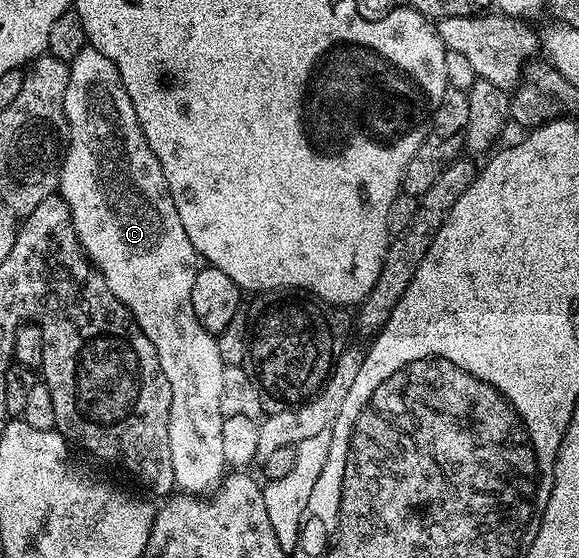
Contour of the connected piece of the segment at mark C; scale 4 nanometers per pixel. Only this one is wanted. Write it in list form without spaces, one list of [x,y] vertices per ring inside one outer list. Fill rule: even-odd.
[[[90,46],[81,50],[77,58],[69,61],[71,73],[69,74],[69,86],[65,90],[65,118],[67,119],[67,150],[63,153],[63,169],[59,171],[58,195],[69,206],[71,211],[71,221],[75,227],[75,233],[79,239],[79,246],[87,254],[87,259],[94,264],[95,269],[102,274],[109,290],[118,300],[128,308],[131,317],[137,322],[137,326],[153,342],[157,350],[157,358],[161,362],[161,370],[169,382],[171,391],[171,413],[169,414],[169,450],[173,454],[173,474],[175,475],[176,485],[187,494],[207,494],[212,491],[222,481],[225,469],[228,467],[225,458],[225,450],[221,450],[221,426],[225,419],[221,412],[221,378],[225,367],[221,358],[218,339],[212,333],[197,322],[197,314],[193,314],[193,278],[199,273],[201,267],[201,257],[195,251],[193,242],[189,242],[189,234],[185,234],[185,226],[181,226],[181,214],[177,214],[177,206],[173,206],[173,198],[169,194],[169,186],[165,182],[165,174],[161,170],[161,162],[157,162],[157,154],[149,150],[149,142],[141,130],[141,122],[137,118],[137,110],[133,110],[133,102],[125,90],[121,80],[121,74],[117,66],[105,54],[101,54]]]

